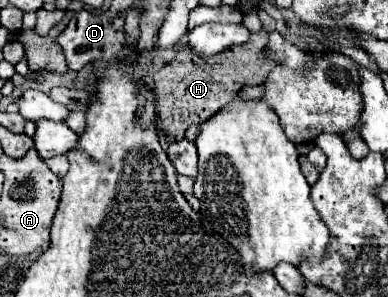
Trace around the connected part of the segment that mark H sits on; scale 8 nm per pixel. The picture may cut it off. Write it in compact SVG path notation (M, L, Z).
M268 31L252 33L248 43L228 47L226 51L212 57L200 57L198 53L192 53L188 45L184 45L178 55L154 75L154 95L160 131L174 141L182 141L184 131L190 125L200 125L204 123L204 119L210 119L220 109L220 105L232 101L242 87L264 83L266 75L272 71L272 67L276 67L276 61L264 57L266 43Z

